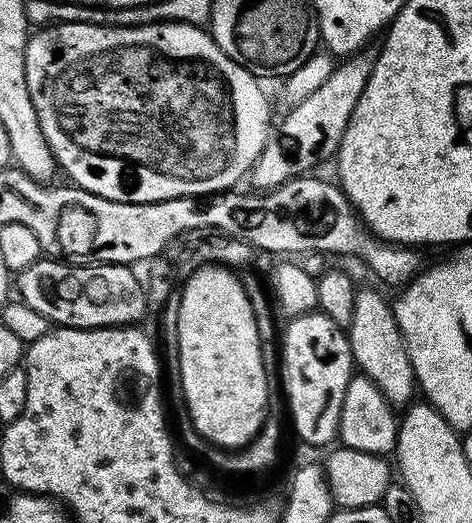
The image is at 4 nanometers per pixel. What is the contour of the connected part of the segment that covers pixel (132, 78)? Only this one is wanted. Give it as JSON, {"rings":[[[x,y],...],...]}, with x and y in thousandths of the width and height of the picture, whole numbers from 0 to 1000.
{"rings":[[[341,40],[299,50],[199,48],[189,42],[123,42],[68,61],[53,96],[53,143],[70,205],[95,266],[117,298],[117,314],[153,338],[165,359],[248,388],[305,392],[326,384],[356,384],[369,377],[428,377],[487,363],[506,344],[521,340],[534,317],[561,285],[576,252],[574,201],[540,141],[511,128],[477,98],[468,98],[456,73],[436,54],[396,42]]]}

